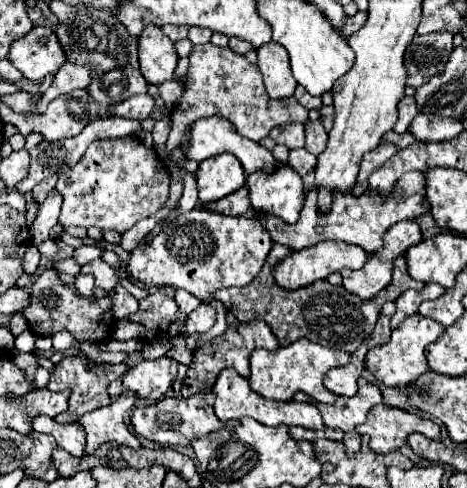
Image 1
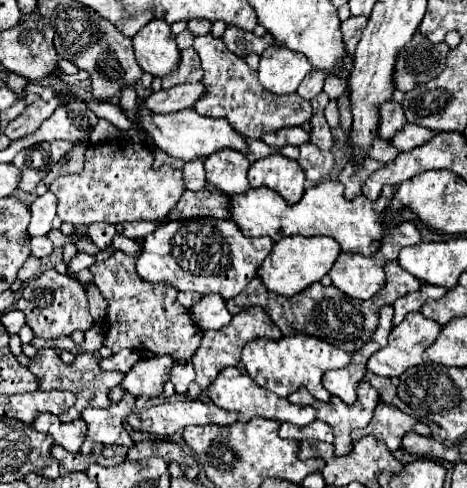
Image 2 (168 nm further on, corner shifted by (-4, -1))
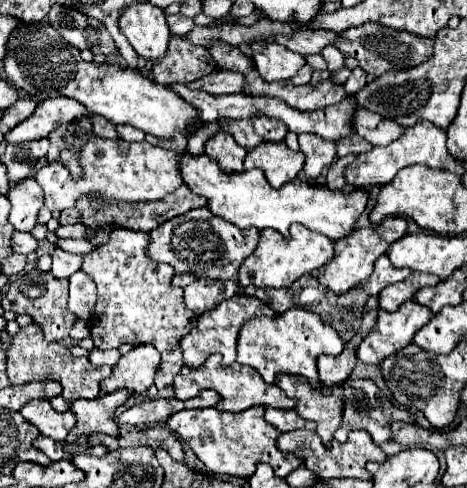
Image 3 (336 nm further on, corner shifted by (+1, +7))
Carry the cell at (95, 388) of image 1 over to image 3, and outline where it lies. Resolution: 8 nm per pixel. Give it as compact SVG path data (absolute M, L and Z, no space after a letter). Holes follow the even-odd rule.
M28 324L26 328L20 328L18 334L12 336L12 344L4 348L6 354L6 374L12 384L20 386L26 382L44 382L44 380L56 380L62 384L62 396L66 402L70 403L70 408L74 400L86 398L92 400L100 394L100 382L112 374L110 366L94 366L88 358L74 358L68 350L68 346L58 344L58 342L46 342L42 336L42 328L38 324Z

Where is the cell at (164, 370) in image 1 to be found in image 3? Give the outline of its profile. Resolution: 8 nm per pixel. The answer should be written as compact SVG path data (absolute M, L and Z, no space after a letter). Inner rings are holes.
M136 346L128 354L120 356L112 368L112 376L106 378L100 388L104 394L126 388L132 392L146 392L154 384L160 356L154 346Z

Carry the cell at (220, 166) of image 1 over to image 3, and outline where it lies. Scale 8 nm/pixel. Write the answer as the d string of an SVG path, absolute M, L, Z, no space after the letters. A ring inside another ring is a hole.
M226 132L214 134L206 146L204 146L206 156L218 160L220 168L226 172L242 172L244 170L244 156L246 150Z

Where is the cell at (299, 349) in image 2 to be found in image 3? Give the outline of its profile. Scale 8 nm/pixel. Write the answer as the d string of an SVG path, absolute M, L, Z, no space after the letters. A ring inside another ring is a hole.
M294 306L276 318L252 318L240 328L238 334L238 356L236 362L248 364L260 372L264 382L272 384L278 372L304 376L312 386L318 384L316 358L320 354L338 356L344 350L344 340L320 320L318 314Z

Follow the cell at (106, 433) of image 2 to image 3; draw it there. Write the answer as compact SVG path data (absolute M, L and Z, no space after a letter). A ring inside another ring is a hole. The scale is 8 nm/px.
M116 390L110 394L100 394L94 400L74 400L72 412L76 416L76 424L66 436L66 442L74 442L80 434L94 434L104 432L110 436L118 436L118 424L116 424L116 412L118 408L128 400L128 390Z

